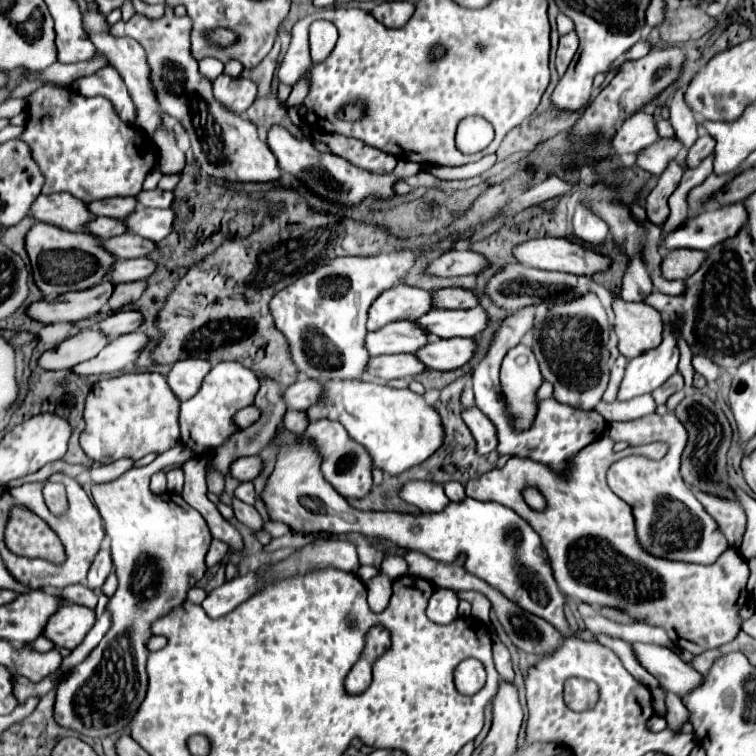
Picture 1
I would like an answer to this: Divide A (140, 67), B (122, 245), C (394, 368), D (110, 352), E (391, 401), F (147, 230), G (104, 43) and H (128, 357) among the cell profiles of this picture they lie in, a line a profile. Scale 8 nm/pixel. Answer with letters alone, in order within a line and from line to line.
A G
B
C
D H
E
F

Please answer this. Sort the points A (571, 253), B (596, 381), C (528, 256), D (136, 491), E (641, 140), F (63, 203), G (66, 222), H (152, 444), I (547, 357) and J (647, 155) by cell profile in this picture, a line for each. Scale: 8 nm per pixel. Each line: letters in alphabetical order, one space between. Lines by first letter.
A C
B I
D
E
F G
H
J

